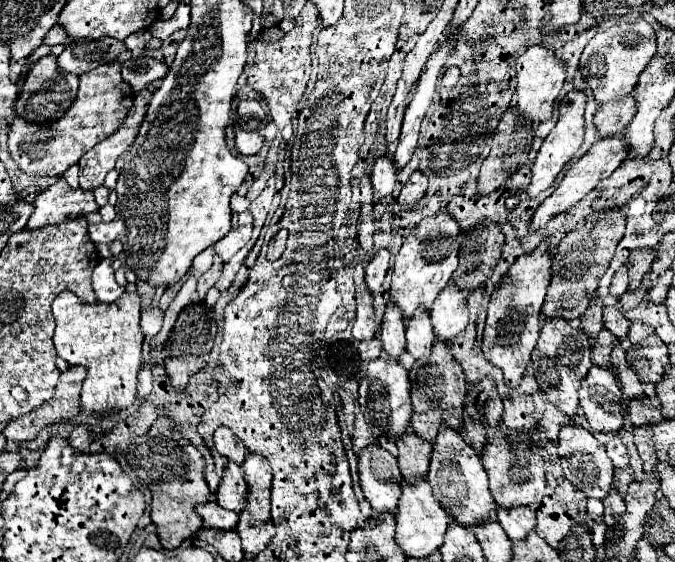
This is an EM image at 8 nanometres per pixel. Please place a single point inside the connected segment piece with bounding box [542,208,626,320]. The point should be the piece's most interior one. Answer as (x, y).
(581, 259)

